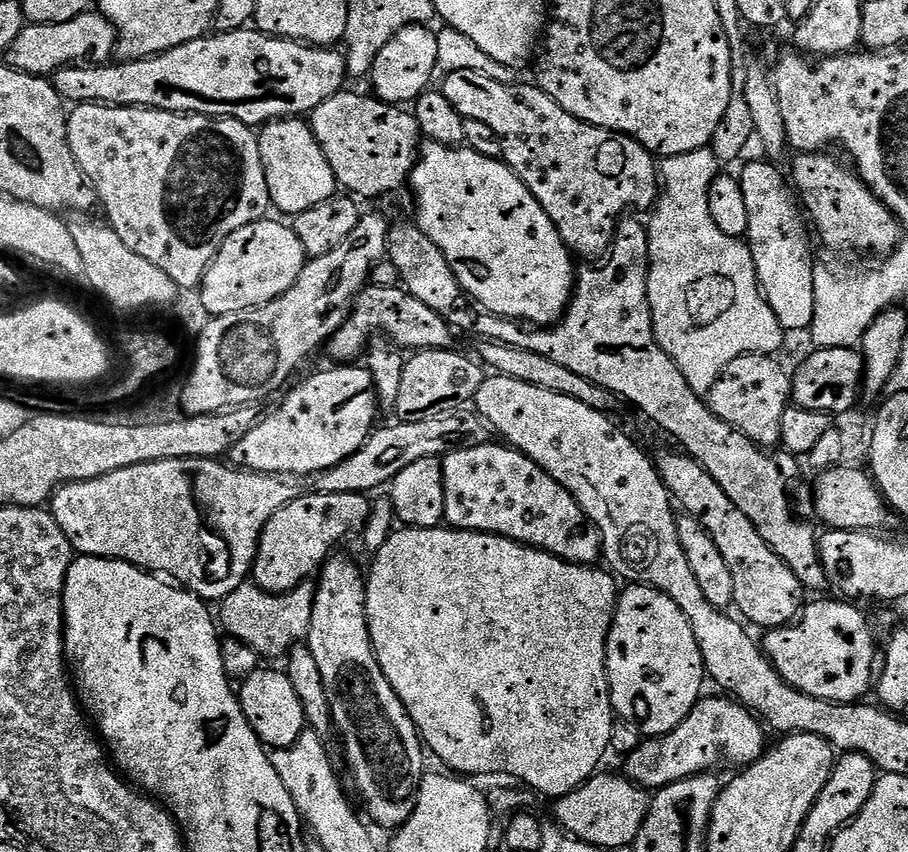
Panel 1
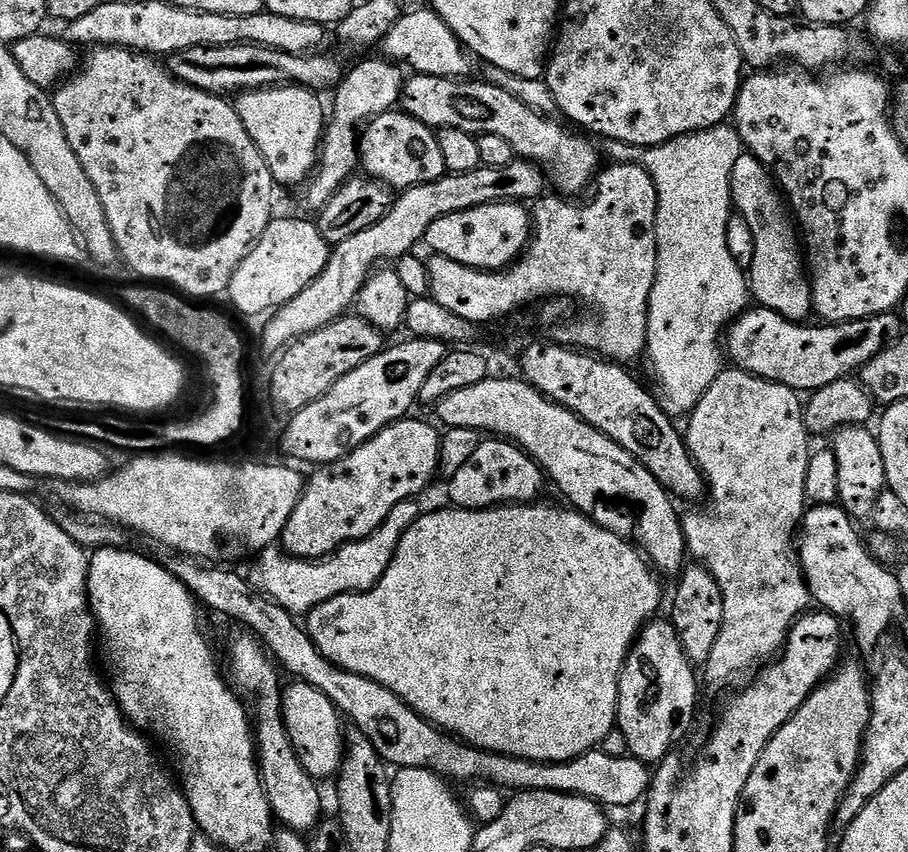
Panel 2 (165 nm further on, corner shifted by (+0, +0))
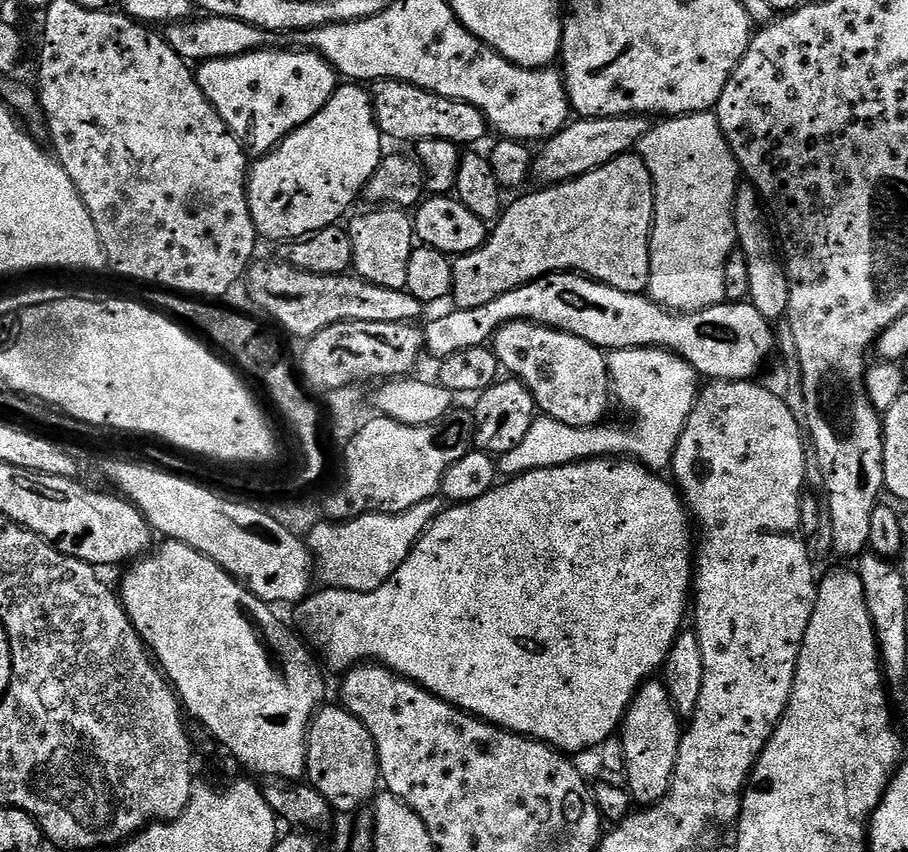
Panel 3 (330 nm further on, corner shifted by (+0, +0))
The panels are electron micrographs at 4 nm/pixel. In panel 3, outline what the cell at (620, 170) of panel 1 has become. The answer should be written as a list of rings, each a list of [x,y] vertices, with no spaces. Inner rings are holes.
[[[381,80],[374,88],[376,124],[381,133],[392,140],[433,140],[442,138],[458,146],[476,146],[484,135],[489,135],[488,121],[474,106],[461,100],[442,98],[401,80]],[[468,144],[468,145],[464,145]]]

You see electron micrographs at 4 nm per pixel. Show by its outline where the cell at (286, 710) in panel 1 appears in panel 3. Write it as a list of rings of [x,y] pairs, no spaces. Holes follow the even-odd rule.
[[[321,707],[317,711],[308,729],[306,780],[318,790],[318,794],[322,794],[322,798],[326,798],[326,802],[330,802],[333,813],[356,814],[367,805],[364,803],[368,799],[371,801],[377,795],[381,783],[376,743],[370,730],[366,730],[366,726],[362,726],[358,717],[350,714],[347,708],[328,707]]]

